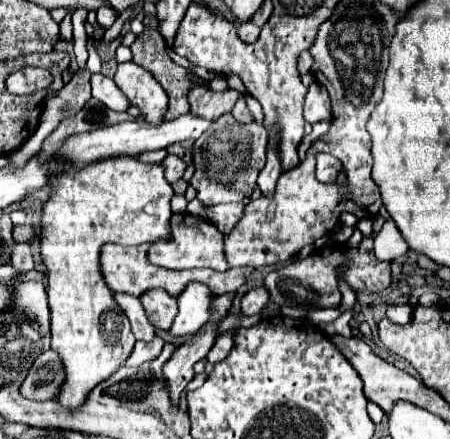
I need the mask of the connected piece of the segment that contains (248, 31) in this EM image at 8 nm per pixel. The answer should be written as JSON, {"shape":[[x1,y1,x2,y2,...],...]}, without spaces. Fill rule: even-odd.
{"shape":[[248,21,246,25,242,25,242,27,238,29,238,35,240,35,240,39,242,39,244,43,254,43,254,41,258,39,258,35,260,35,260,27,254,25,252,21]]}

